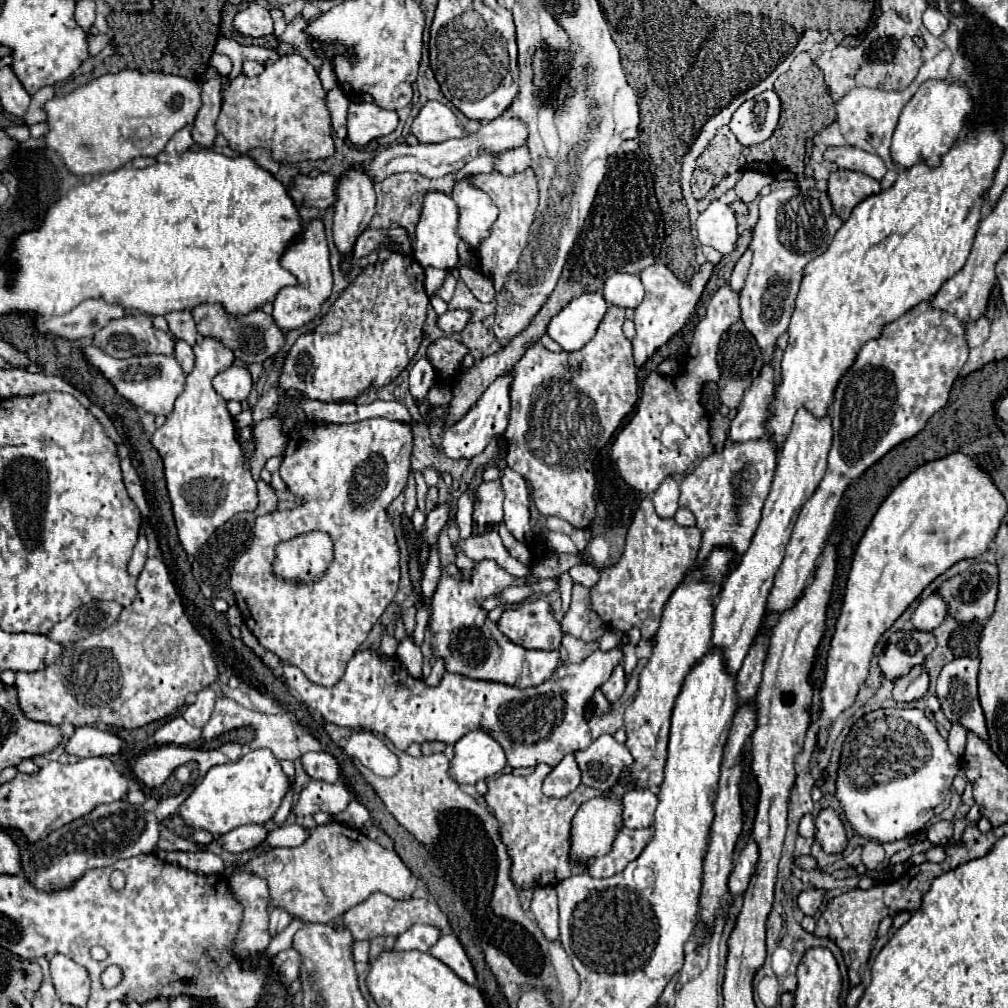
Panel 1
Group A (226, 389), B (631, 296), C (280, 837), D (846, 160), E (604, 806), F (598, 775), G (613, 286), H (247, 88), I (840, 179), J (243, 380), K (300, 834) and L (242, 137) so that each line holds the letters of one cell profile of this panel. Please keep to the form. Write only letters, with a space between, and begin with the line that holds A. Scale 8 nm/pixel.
A J
B G
C K
D
E
F
H L
I

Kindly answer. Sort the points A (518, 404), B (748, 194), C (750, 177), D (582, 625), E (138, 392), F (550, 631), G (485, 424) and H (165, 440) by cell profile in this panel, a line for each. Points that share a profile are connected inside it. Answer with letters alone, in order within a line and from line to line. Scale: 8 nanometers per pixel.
A
B C
D
E
F
G
H

